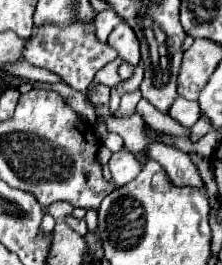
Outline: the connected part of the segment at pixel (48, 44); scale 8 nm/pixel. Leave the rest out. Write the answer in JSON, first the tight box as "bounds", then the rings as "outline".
{"bounds":[24,20,118,92],"outline":[[[94,20],[90,22],[74,22],[74,26],[40,26],[30,40],[24,44],[24,60],[32,66],[46,68],[62,78],[64,84],[70,88],[83,92],[89,87],[100,68],[104,68],[108,62],[112,62],[118,54],[114,54],[114,48],[108,44],[102,44],[96,38]]]}

